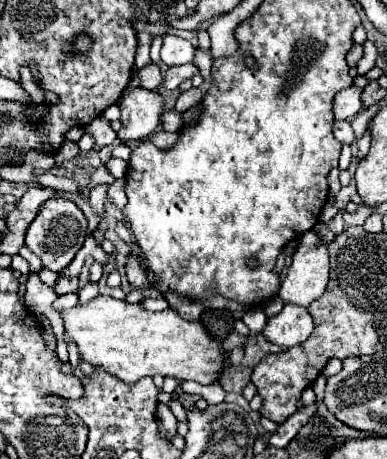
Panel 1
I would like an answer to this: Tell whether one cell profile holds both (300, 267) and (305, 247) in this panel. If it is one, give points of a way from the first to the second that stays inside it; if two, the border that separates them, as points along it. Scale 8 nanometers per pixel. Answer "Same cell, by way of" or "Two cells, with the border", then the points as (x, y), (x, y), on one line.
Same cell, by way of (301, 258)

